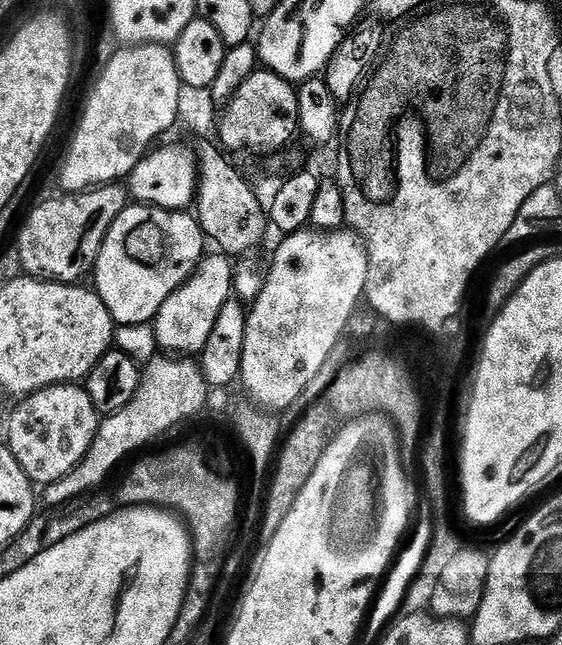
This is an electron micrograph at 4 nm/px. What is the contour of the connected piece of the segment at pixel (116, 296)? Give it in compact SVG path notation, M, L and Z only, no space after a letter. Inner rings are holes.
M143 202L129 203L118 214L102 242L100 256L96 259L94 277L95 291L100 293L104 305L112 311L112 319L117 325L146 324L155 321L162 302L170 298L190 277L206 255L206 237L200 221L195 215L184 210L154 208Z

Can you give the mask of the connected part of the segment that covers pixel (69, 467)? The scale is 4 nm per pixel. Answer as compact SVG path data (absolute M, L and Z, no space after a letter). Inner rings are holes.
M79 383L52 384L48 388L40 388L29 396L23 397L20 404L12 412L8 420L8 437L6 443L14 458L18 458L18 466L26 470L26 474L32 479L33 485L45 486L58 482L64 476L79 466L87 456L90 446L98 434L101 424L101 415L96 411L94 402L90 402L90 394L87 387Z

